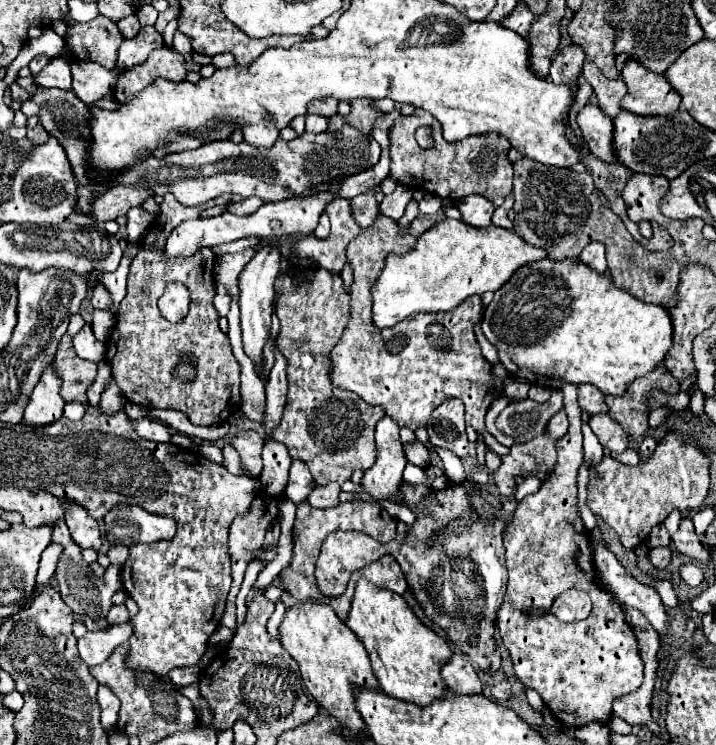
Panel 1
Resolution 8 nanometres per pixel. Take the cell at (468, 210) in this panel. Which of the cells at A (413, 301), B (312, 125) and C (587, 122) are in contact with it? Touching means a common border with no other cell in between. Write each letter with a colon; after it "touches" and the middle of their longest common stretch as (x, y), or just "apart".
A: touches (473, 225)
B: apart
C: apart

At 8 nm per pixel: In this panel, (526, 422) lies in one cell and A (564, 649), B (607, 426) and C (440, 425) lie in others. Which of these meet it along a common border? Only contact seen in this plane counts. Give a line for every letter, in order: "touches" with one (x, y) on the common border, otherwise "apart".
A: touches (563, 398)
B: apart
C: apart

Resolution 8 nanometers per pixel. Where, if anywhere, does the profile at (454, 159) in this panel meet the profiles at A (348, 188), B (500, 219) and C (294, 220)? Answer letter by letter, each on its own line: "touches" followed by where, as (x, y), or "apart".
A: touches (389, 163)
B: touches (503, 199)
C: apart

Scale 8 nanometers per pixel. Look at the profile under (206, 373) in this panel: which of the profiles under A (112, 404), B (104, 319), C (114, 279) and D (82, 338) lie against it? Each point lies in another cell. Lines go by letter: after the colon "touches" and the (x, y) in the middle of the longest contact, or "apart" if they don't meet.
A: touches (120, 389)
B: touches (113, 328)
C: touches (127, 279)
D: touches (105, 351)

